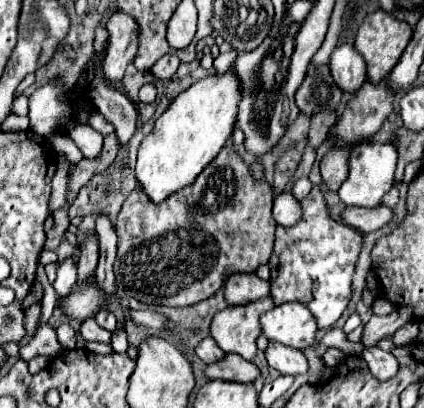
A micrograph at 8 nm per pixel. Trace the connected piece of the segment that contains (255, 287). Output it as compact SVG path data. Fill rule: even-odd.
M231 274L225 282L225 300L229 306L249 304L265 298L271 292L271 284L261 280L257 274Z

